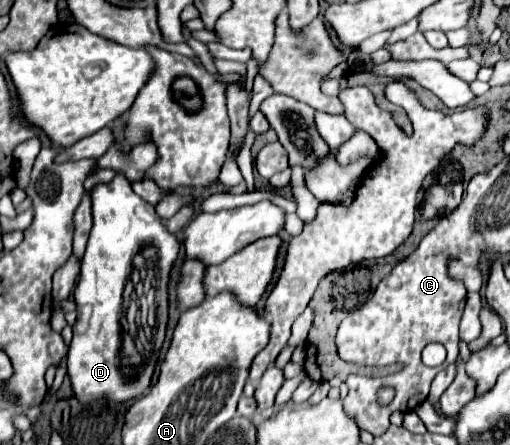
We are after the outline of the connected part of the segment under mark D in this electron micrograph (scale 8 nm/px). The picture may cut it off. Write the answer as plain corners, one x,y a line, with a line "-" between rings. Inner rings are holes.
116,175
110,183
98,183
92,191
92,217
94,225
90,231
86,255
82,259
80,279
74,289
74,299
78,303
78,319
72,327
74,337
68,351
68,377
72,381
72,391
80,401
92,401
104,393
112,393
112,401
128,401
138,395
144,395
150,387
154,365
159,359
160,345
165,339
168,322
168,283
172,263
178,257
180,243
166,231
158,219
152,205
140,199
126,177
-
146,247
154,247
156,259
154,267
158,270
158,303
156,303
156,321
160,325
153,327
154,349
144,357
144,363
138,369
126,367
124,355
120,355
120,309
122,293
126,281
132,277
132,259
140,255

